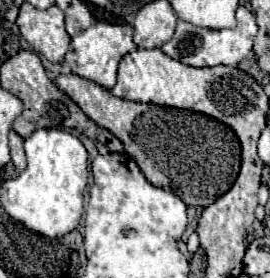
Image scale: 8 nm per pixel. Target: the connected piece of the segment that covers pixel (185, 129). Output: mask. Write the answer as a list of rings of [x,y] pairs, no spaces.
[[[77,74],[59,76],[55,84],[95,124],[107,128],[123,142],[125,152],[137,162],[153,186],[173,190],[187,206],[205,208],[235,184],[241,168],[241,144],[235,132],[223,122],[191,110],[129,102]]]

